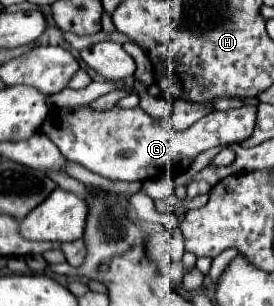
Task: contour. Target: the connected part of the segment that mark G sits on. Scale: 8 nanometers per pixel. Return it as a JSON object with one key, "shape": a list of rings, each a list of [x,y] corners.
{"shape":[[[89,104],[53,108],[39,132],[45,134],[61,154],[85,166],[91,172],[101,174],[109,180],[145,182],[153,178],[177,178],[189,170],[193,160],[223,142],[241,142],[253,134],[255,106],[233,108],[225,112],[209,112],[187,130],[171,130],[163,126],[163,120],[149,116],[143,108],[121,108],[93,110]]]}

